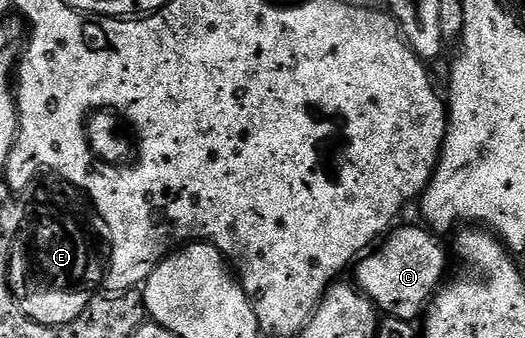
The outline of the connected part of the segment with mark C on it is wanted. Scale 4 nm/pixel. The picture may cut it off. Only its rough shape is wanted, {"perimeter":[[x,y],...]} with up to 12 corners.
{"perimeter":[[394,227],[356,265],[386,317],[416,321],[446,279],[428,227]]}

